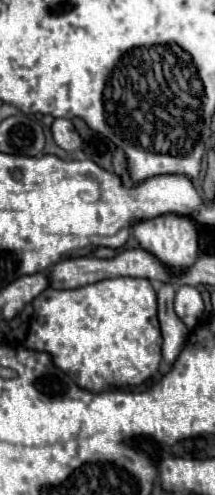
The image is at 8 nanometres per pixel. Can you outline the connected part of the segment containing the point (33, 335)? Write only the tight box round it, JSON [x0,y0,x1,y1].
[24,276,162,392]

